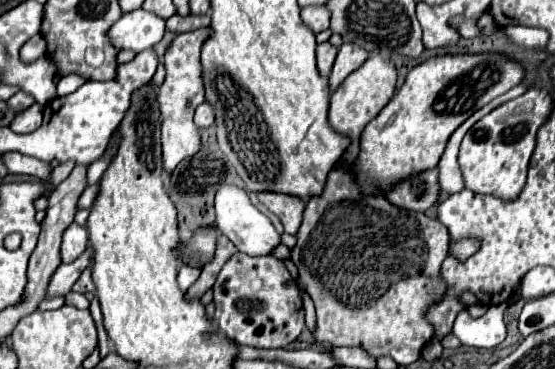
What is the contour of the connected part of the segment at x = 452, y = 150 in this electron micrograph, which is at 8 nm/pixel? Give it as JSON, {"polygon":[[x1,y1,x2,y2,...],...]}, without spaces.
{"polygon":[[526,83,516,85,516,87,510,89,508,93,496,97,494,101,490,101,486,107,478,109,470,119,464,121,464,125,460,125,460,127,452,133,452,137,450,137,446,149,444,149,444,155,442,155,440,163,438,163,438,169,440,169,440,187,442,187,444,191,448,191,448,193,458,193,458,191,462,191,462,189,466,187,464,181,462,181,460,165,458,165,458,149,460,149,460,143,462,143,464,135,468,133,468,129,470,129,478,119,482,119,484,115,488,115,492,109,496,109,498,105,502,105,502,103,506,103,506,101,510,101,510,99,526,93,526,91,528,91,528,85,526,85]]}

